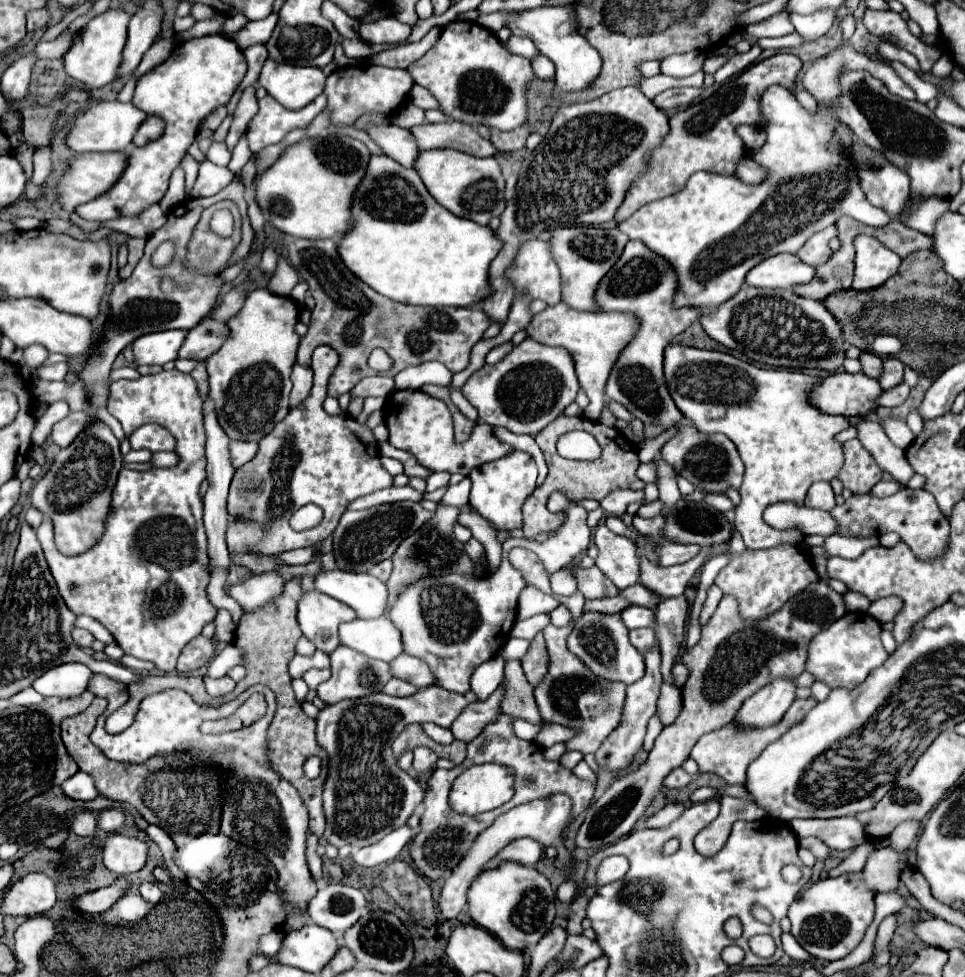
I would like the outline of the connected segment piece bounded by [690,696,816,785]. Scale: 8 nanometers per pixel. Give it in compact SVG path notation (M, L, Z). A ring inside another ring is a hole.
M796 698L794 704L788 708L788 712L784 714L784 718L778 724L772 724L768 728L738 728L738 724L732 720L726 724L726 728L718 728L710 734L704 734L696 746L692 748L692 758L698 762L700 772L712 772L718 774L726 780L727 784L740 784L746 783L746 766L752 762L752 758L756 758L770 742L778 740L792 724L796 724L812 706L816 704L816 700L810 698Z

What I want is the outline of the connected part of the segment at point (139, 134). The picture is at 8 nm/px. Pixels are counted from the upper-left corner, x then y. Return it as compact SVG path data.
M146 116L144 124L140 124L140 128L136 130L136 136L134 136L132 144L134 144L134 146L144 146L146 142L158 138L158 136L162 134L162 130L164 130L164 122L162 122L160 118L156 118L156 116Z

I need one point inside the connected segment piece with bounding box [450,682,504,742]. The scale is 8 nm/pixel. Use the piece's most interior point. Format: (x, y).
(469, 724)

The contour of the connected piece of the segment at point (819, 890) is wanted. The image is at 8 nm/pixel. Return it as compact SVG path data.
M876 848L860 874L826 878L808 886L788 910L788 918L792 922L792 936L814 958L840 960L848 956L860 944L866 928L874 918L874 896L878 892L888 892L898 886L898 862L906 858L908 852L898 854L890 848Z

